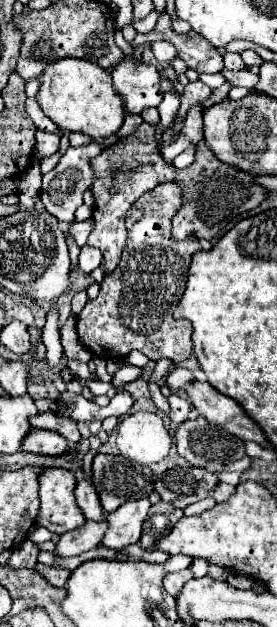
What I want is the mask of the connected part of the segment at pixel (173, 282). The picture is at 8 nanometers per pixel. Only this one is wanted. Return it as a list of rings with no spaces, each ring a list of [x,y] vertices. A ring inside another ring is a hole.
[[[165,182],[143,194],[127,212],[129,232],[121,262],[111,274],[105,274],[99,296],[89,300],[77,318],[79,342],[95,356],[113,358],[141,350],[149,360],[169,358],[183,362],[193,352],[191,324],[175,320],[173,312],[185,292],[191,256],[201,250],[197,240],[177,242],[171,238],[171,218],[183,204],[183,192],[177,182]]]

